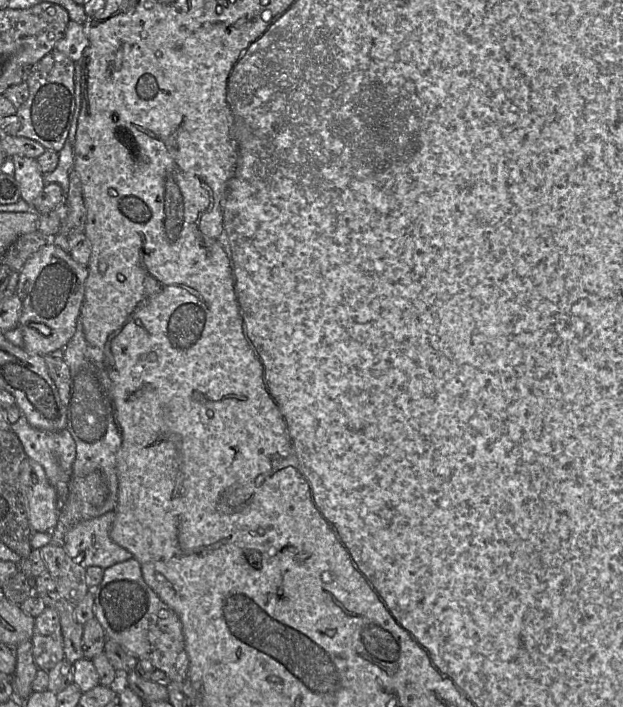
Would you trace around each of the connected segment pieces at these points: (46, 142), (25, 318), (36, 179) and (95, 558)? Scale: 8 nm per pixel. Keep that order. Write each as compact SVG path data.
M53 49L33 65L27 75L29 88L27 100L17 110L17 120L2 129L1 133L30 138L46 150L61 151L68 138L75 112L75 62Z
M53 243L41 247L26 260L16 291L22 303L18 326L26 351L44 357L68 344L76 330L87 277L87 266L77 263L68 252Z
M13 156L12 171L20 189L21 199L33 206L45 187L43 173L36 159Z
M115 510L74 525L64 536L64 549L69 557L85 569L98 566L106 569L129 560L132 553L113 542L109 536Z

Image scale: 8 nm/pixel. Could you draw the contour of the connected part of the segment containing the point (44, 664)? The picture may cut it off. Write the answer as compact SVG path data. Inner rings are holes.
M46 606L34 620L30 640L34 662L38 669L48 672L65 659L59 614L54 608Z

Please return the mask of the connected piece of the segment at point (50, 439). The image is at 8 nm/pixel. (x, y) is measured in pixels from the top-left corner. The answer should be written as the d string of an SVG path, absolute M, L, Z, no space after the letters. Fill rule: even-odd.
M22 414L18 420L10 425L12 430L21 441L27 457L38 462L46 473L50 484L56 489L59 504L68 497L68 482L72 476L73 463L76 457L76 446L70 432L67 429L58 432L44 431L32 427Z

